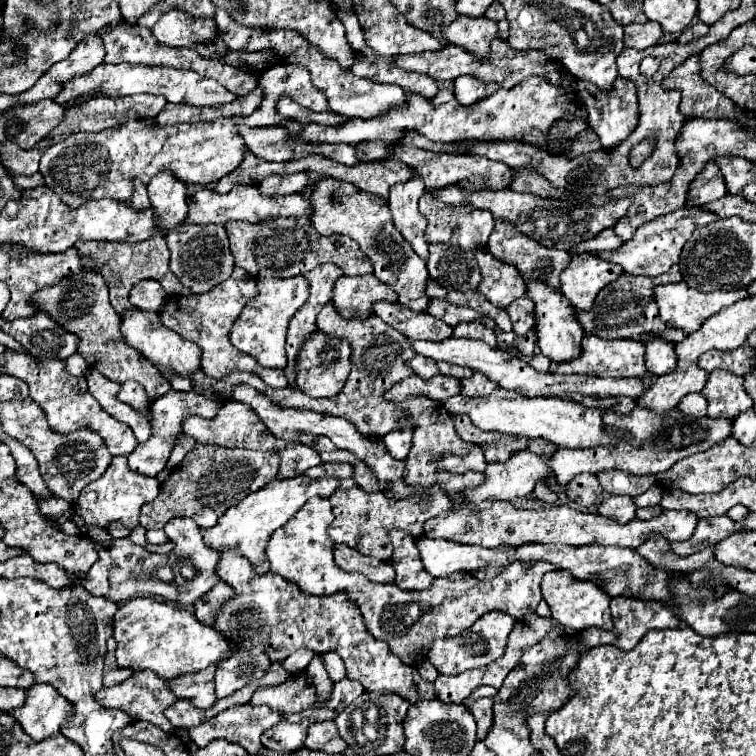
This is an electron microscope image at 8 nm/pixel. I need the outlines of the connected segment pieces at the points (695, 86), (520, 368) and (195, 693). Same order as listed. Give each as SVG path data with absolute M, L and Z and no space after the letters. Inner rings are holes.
M690 56L664 80L668 88L682 90L680 112L686 118L728 118L734 122L744 122L746 126L748 112L738 104L734 104L724 94L720 94L718 106L718 90L700 76L700 70L702 70L700 60L696 56Z
M446 338L442 342L412 342L412 348L416 354L432 358L432 360L446 360L458 366L468 366L472 370L484 372L490 380L496 380L502 388L520 392L522 396L552 396L552 398L566 398L570 394L582 392L586 396L596 396L596 398L606 398L606 396L632 396L638 398L644 390L640 378L596 378L596 376L560 376L560 374L550 374L550 372L538 372L534 370L522 356L510 354L508 350L500 348L490 348L484 340L466 340L466 338Z
M206 668L202 672L178 676L168 682L170 692L182 700L190 700L196 708L210 708L218 698L214 694L214 668Z

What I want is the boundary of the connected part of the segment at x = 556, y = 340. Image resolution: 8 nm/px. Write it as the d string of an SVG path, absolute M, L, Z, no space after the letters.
M528 280L526 282L526 294L534 302L534 314L536 314L536 338L538 346L544 356L548 356L554 362L568 362L580 356L580 342L584 338L584 330L578 324L578 318L574 316L572 304L554 288L540 280Z

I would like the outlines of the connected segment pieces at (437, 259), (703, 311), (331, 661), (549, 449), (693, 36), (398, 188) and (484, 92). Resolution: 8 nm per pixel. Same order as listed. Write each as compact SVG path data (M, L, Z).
M430 244L430 278L434 278L444 288L454 288L462 292L476 290L482 282L482 274L474 254L476 250L466 252L462 248L454 248L454 244Z
M676 282L676 284L666 284L666 286L658 286L654 288L654 300L658 302L658 308L660 308L660 318L668 324L672 324L674 328L680 328L684 330L686 334L692 334L696 332L706 318L710 318L712 314L716 314L718 310L742 300L748 296L748 290L746 288L740 288L740 290L734 290L734 292L702 292L702 290L696 290L696 288L690 288L686 286L684 282Z
M330 656L330 658L326 660L326 668L328 668L328 674L330 674L330 678L332 678L334 682L340 682L340 680L346 676L344 664L342 664L342 660L340 660L338 656Z
M538 438L538 440L530 442L528 450L534 452L534 454L540 454L540 456L550 456L556 450L556 446L550 444L550 442L546 442L546 440L542 440L542 438Z
M698 22L696 26L690 28L688 34L682 34L682 36L678 38L678 42L692 42L692 40L698 40L698 38L702 38L702 36L706 36L706 34L708 34L708 26L702 24L702 22Z
M414 172L414 178L406 184L396 184L390 188L390 212L394 216L394 226L412 244L420 258L428 256L428 244L424 238L426 218L418 210L418 200L424 194L424 182Z
M460 76L456 82L454 82L454 94L456 94L456 100L464 106L472 106L476 104L478 100L482 100L484 96L490 96L498 90L500 86L496 82L484 82L484 80L478 80L474 76Z

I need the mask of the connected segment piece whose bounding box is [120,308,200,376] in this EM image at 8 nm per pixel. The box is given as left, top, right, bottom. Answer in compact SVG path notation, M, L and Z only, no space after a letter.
M130 308L130 312L126 312L126 316L120 316L120 318L122 318L120 332L126 338L126 342L132 348L136 348L138 352L142 352L152 364L166 366L166 368L174 370L176 374L182 374L182 376L190 376L200 368L200 348L196 344L184 340L176 332L168 330L160 322L160 316L156 312L142 312L138 308Z

